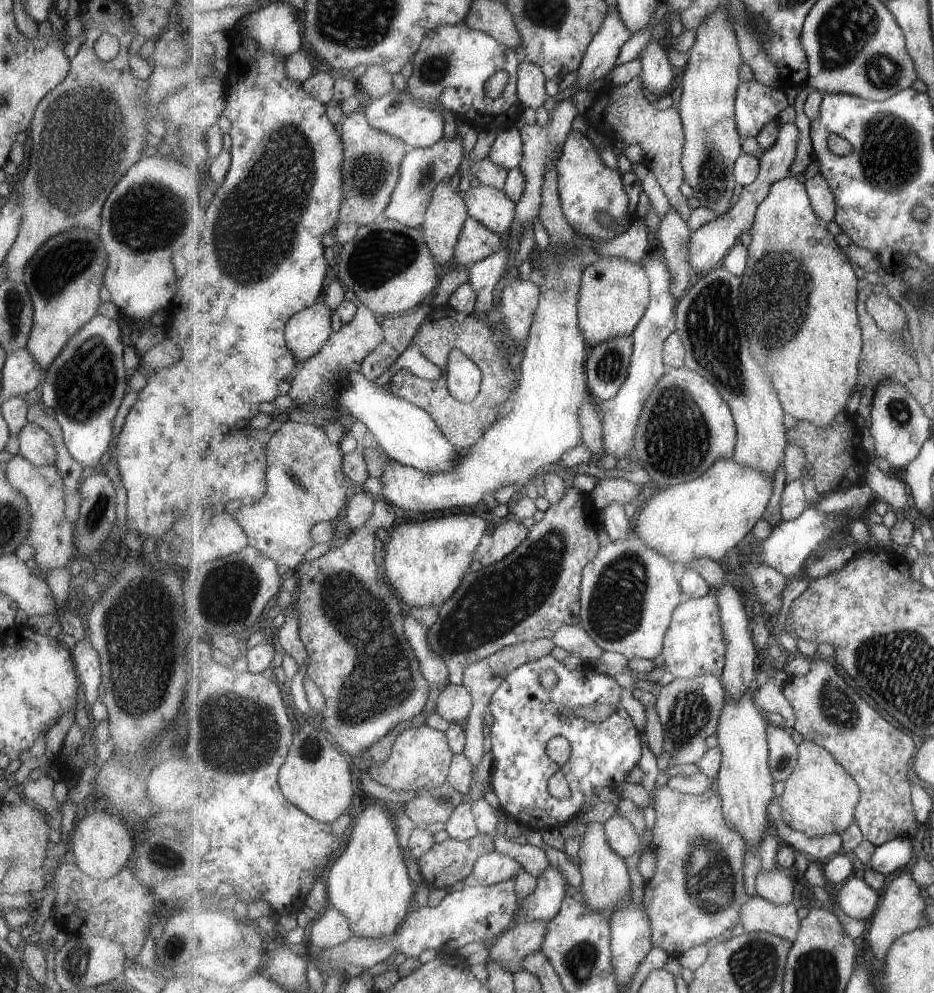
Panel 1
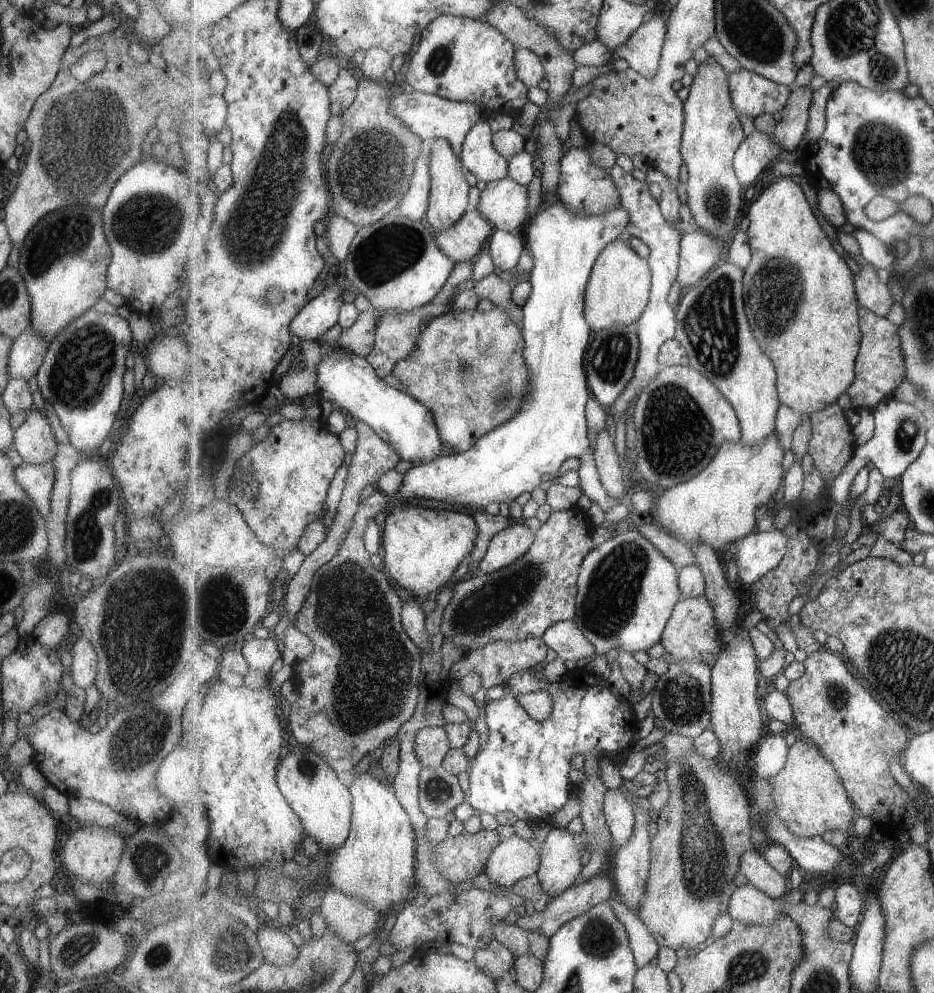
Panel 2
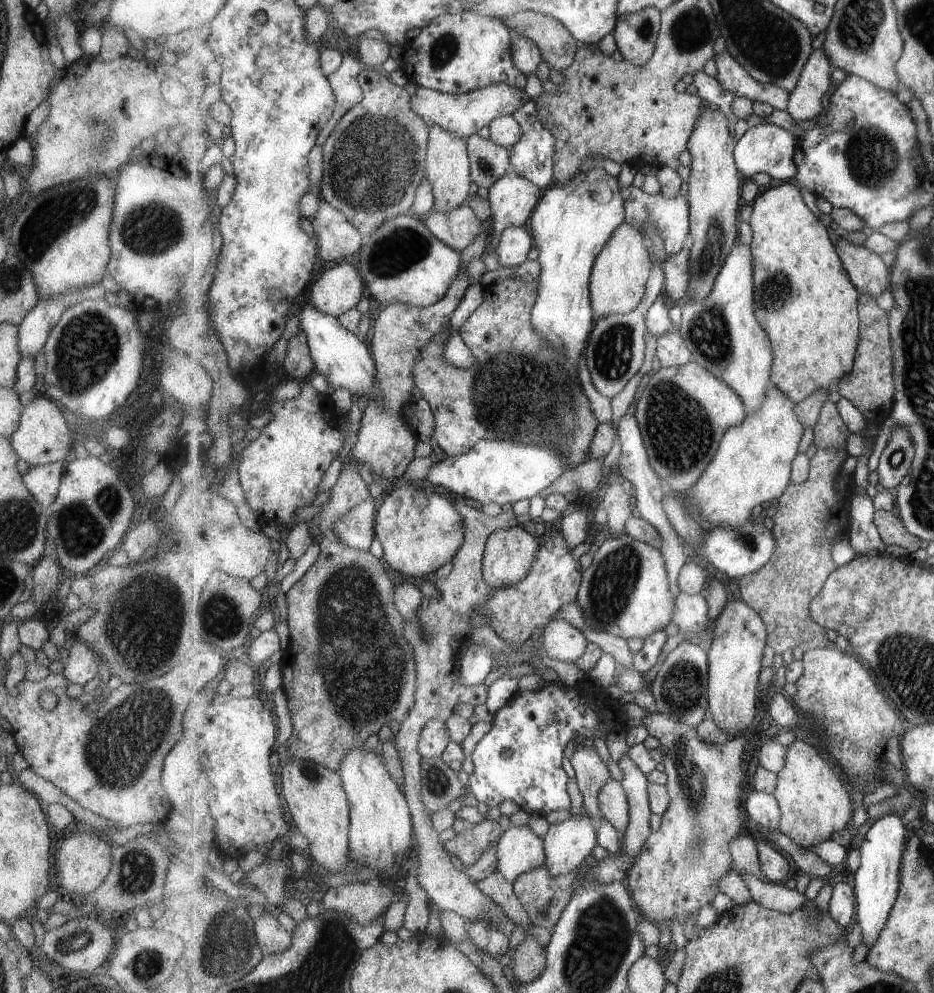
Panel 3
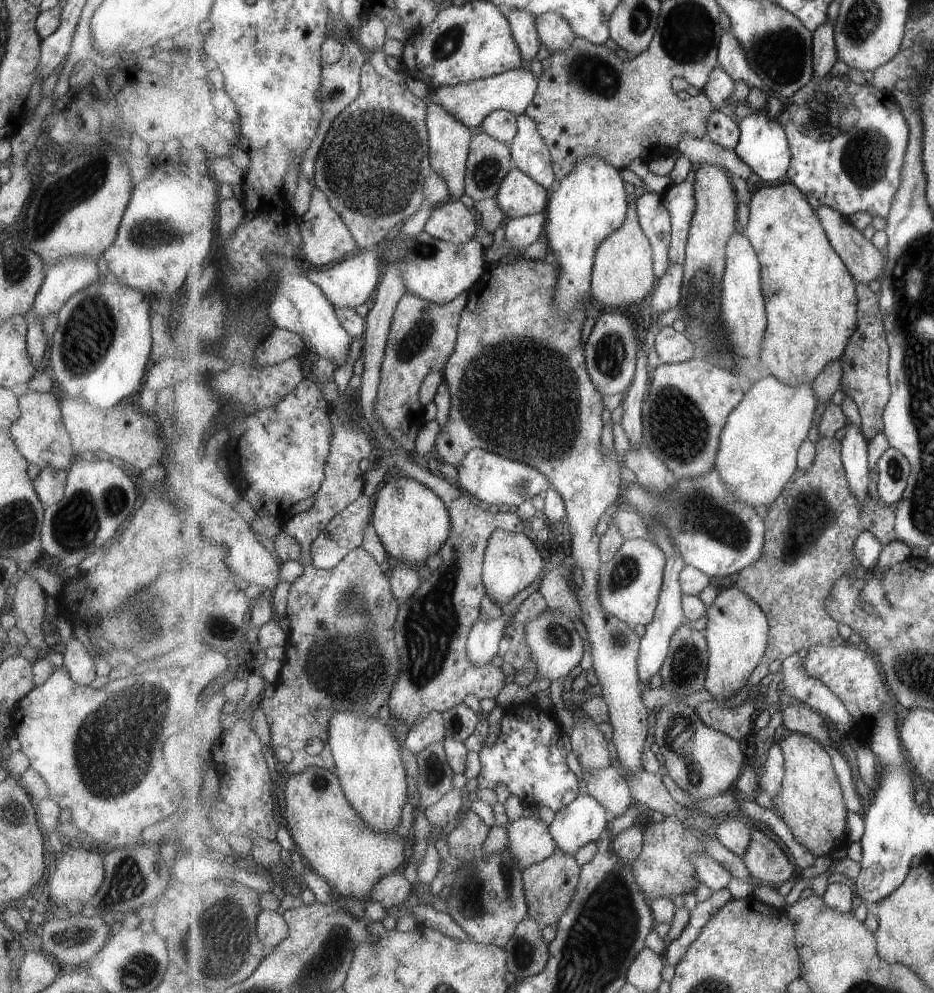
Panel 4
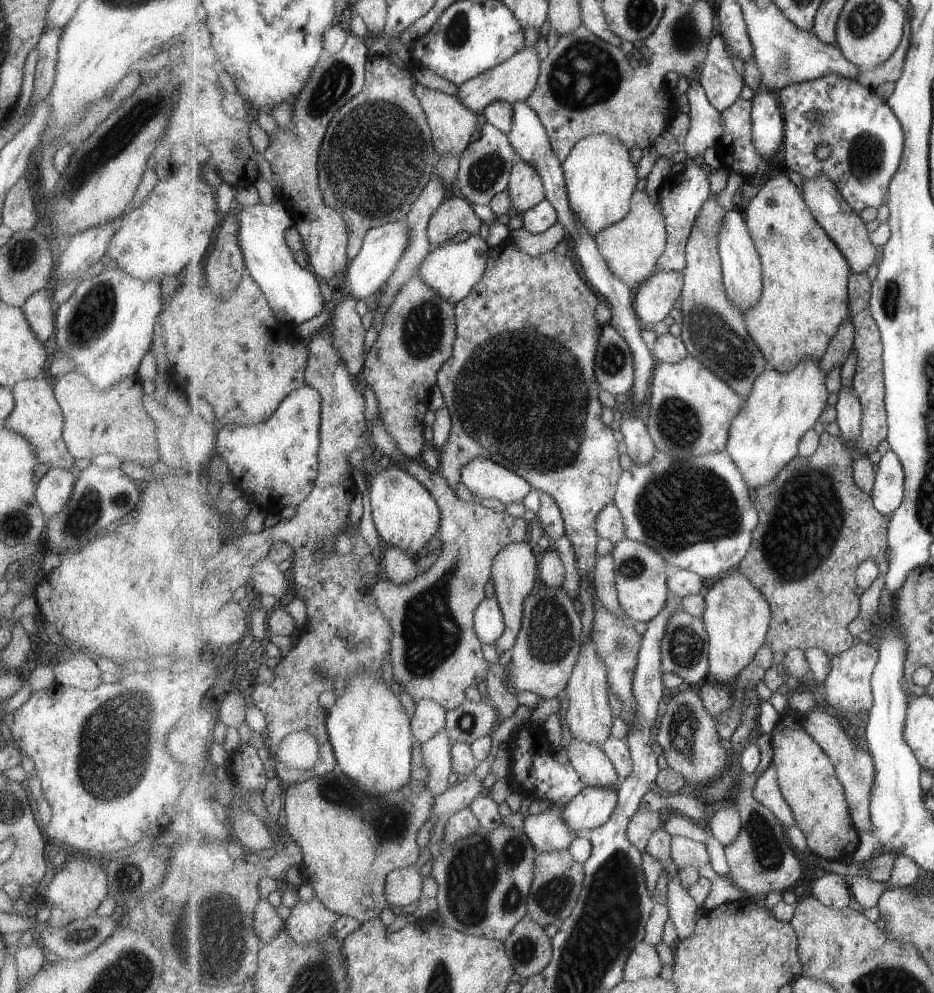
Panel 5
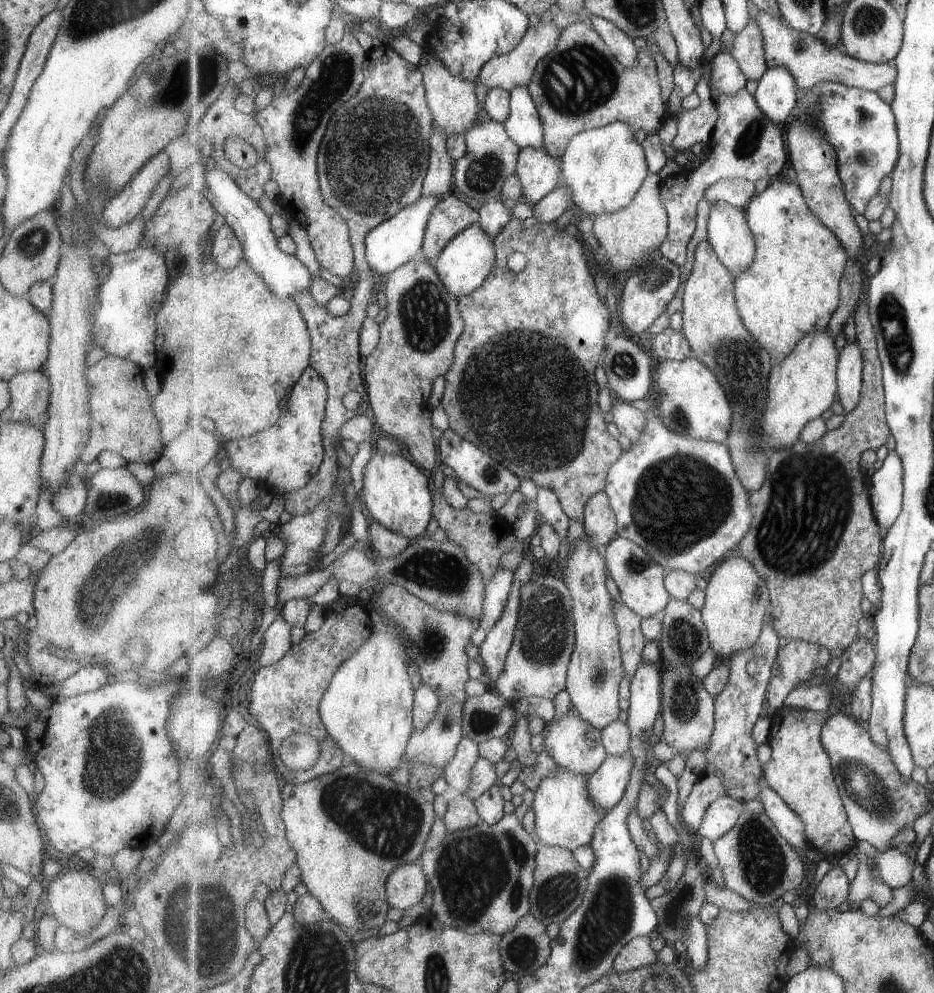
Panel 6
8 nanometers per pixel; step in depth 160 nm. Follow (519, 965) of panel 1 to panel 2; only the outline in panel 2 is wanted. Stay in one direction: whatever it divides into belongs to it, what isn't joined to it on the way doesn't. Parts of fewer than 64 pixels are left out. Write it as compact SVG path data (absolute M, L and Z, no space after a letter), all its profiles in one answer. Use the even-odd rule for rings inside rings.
M603 872L600 875L591 876L586 881L580 880L577 884L569 887L563 894L553 899L550 906L545 908L545 910L542 910L540 913L528 912L527 915L519 916L515 924L519 925L525 932L537 931L551 938L566 922L573 920L603 901L611 900L609 896L611 896L611 890L616 888L616 883L615 887L613 887L614 878L611 882L609 878L603 876L605 874L607 873Z

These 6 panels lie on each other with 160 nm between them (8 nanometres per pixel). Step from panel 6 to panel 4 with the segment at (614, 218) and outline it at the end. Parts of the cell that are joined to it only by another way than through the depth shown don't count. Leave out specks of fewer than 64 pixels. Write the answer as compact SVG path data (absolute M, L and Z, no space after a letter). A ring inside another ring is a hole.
M631 196L628 201L628 218L625 225L613 232L597 250L592 273L592 299L598 311L623 311L629 305L647 300L656 286L655 261L653 242L641 227L638 199Z

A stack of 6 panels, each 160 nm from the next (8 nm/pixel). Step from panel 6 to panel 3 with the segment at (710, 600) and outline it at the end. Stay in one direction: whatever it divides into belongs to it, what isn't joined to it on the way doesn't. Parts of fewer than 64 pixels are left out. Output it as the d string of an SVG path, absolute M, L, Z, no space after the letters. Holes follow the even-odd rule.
M745 601L727 602L716 620L715 638L709 650L710 681L708 701L711 718L732 737L743 735L744 730L751 729L757 718L757 690L759 690L759 674L764 668L764 652L768 646L768 628L761 615Z

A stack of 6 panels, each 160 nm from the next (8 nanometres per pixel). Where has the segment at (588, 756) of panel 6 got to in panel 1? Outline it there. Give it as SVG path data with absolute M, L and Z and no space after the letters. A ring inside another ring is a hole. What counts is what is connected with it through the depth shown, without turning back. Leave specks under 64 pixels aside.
M615 814L604 823L604 827L609 844L623 858L633 856L638 848L642 846L642 836L638 834L636 826L633 826L629 819Z

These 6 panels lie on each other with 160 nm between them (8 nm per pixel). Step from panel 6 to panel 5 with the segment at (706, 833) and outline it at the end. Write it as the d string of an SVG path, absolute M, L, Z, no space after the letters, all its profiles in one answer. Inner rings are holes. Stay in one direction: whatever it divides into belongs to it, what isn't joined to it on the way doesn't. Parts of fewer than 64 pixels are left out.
M734 799L721 801L717 812L706 825L722 846L733 844L743 828L743 820Z

